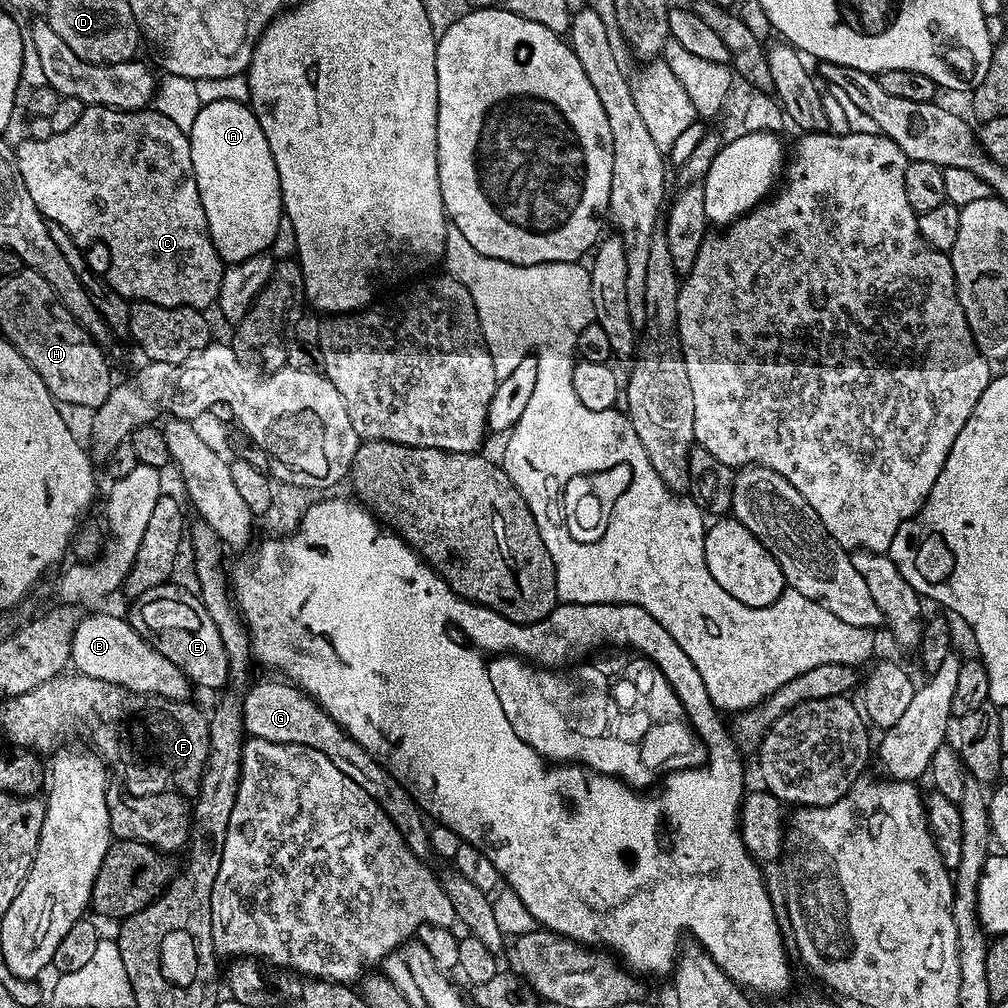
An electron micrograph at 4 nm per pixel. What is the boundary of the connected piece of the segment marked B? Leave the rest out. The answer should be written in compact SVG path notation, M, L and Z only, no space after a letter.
M97 611L81 617L72 635L71 665L77 673L107 684L120 685L132 693L150 694L172 701L185 701L190 682L184 672L144 640L125 617Z

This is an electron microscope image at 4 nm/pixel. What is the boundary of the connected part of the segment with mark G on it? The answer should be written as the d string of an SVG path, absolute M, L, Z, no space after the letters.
M264 680L261 684L254 685L248 693L243 693L245 733L254 740L297 744L318 750L318 754L328 753L344 772L354 776L368 792L373 792L374 796L383 801L384 809L392 813L394 826L398 826L406 846L410 846L416 856L427 857L432 852L429 825L424 825L425 817L399 779L391 776L370 752L362 750L362 746L354 742L354 738L350 738L350 734L346 734L346 730L342 730L342 726L338 726L338 722L334 722L334 718L330 718L330 714L326 714L326 710L322 710L322 706L318 706L315 700L311 700L295 684L280 680Z

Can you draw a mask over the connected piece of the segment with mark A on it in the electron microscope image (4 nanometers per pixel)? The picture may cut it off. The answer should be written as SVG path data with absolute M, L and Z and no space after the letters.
M233 100L202 104L192 131L188 133L188 141L202 210L206 210L208 233L220 259L231 266L241 264L246 258L265 255L274 242L278 222L285 216L284 203L278 182L278 166L274 166L274 154L270 154L270 142L266 142L266 134L262 134L262 126L251 107Z

